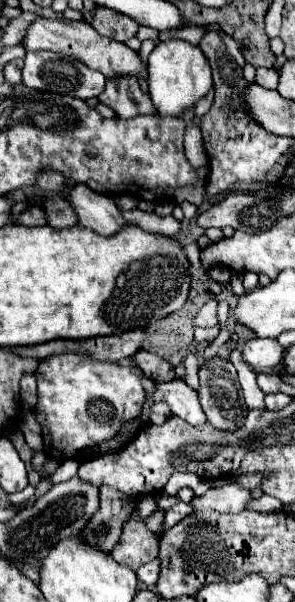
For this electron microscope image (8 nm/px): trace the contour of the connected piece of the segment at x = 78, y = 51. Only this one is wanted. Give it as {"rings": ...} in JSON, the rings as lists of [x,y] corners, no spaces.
{"rings":[[[39,17],[35,19],[33,25],[27,27],[23,47],[27,51],[55,51],[61,55],[69,55],[85,63],[87,67],[103,73],[107,79],[129,77],[129,75],[137,79],[147,77],[147,65],[139,59],[139,55],[133,49],[129,49],[125,43],[99,35],[89,23],[83,23],[83,21],[67,21],[65,17],[61,19],[41,19]]]}

